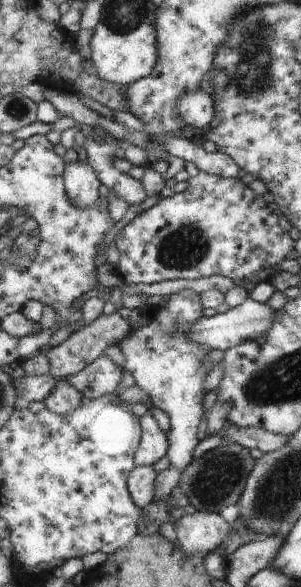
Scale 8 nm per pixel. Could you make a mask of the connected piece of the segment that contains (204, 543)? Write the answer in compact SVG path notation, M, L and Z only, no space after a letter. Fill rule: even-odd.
M185 511L173 522L178 542L187 554L209 554L225 544L233 528L221 514L202 511Z

